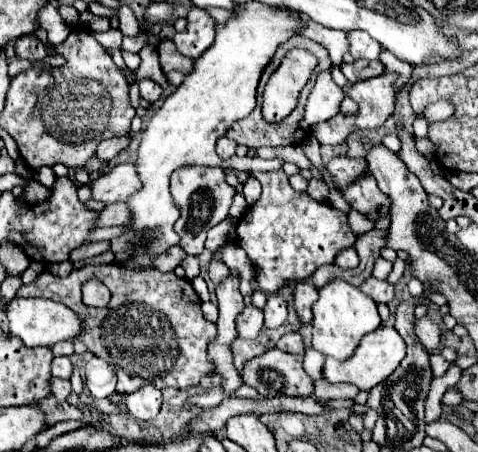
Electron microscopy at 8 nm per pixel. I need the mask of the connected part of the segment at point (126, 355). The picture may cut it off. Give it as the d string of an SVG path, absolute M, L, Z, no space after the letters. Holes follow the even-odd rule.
M84 263L68 277L42 273L30 285L22 285L18 295L46 297L76 311L86 323L78 341L116 369L118 393L126 395L152 383L158 389L182 389L198 385L204 375L212 375L214 371L212 361L208 359L208 345L216 339L216 325L202 317L202 301L190 281L176 277L174 273L162 273L158 269L124 271L124 267L116 265ZM90 277L98 277L112 291L112 299L104 309L86 307L82 303L80 287Z

